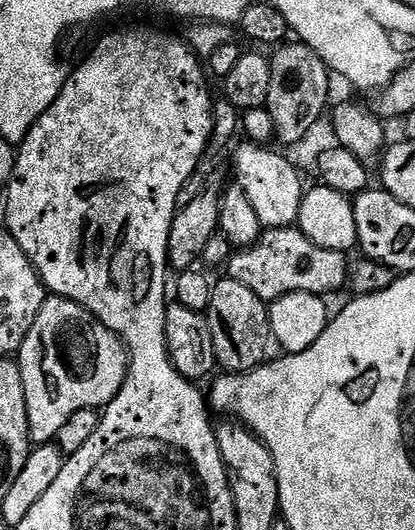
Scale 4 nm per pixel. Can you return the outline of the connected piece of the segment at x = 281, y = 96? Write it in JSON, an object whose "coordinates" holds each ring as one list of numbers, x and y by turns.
{"coordinates":[[288,41,277,46,270,55,270,97,268,112,274,117,275,142,292,147,300,143,316,127,320,118,329,110,328,98,332,95,332,79,328,67,304,43]]}

